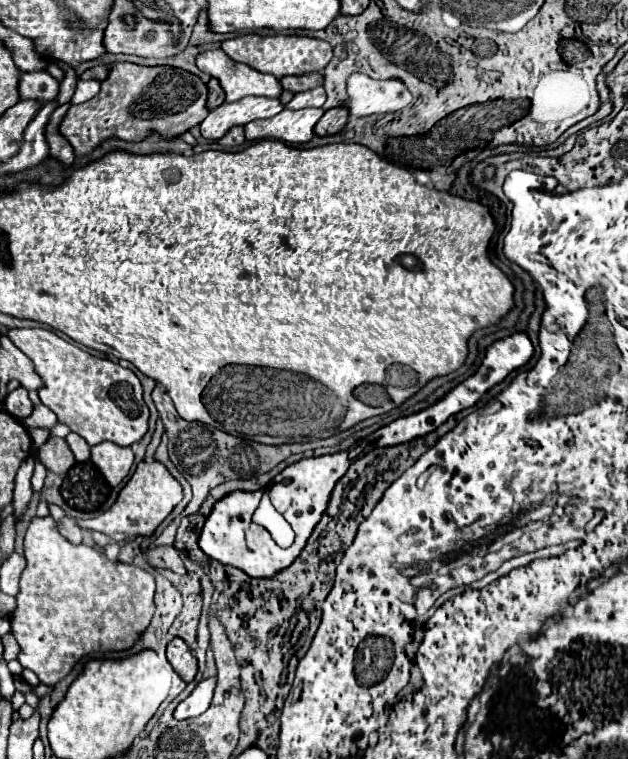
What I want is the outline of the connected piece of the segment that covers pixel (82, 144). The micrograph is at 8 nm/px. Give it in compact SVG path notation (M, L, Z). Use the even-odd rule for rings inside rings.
M116 62L102 82L98 96L84 104L70 106L60 124L60 132L74 146L76 156L88 154L104 138L122 138L128 142L142 140L150 130L168 138L178 136L208 116L208 86L192 72L172 66L140 66L132 62Z

